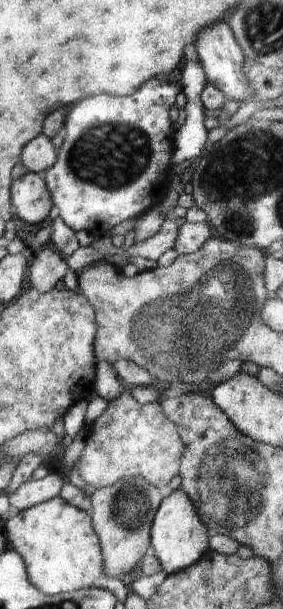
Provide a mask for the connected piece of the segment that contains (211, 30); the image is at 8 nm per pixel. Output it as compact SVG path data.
M219 19L219 21L207 25L205 29L201 29L194 47L197 51L198 62L201 63L201 67L205 71L208 83L215 85L215 88L223 93L223 97L226 100L244 104L245 101L254 99L253 89L251 89L246 75L248 62L245 58L245 53L243 53L243 49L239 47L239 43L235 40L226 19Z

